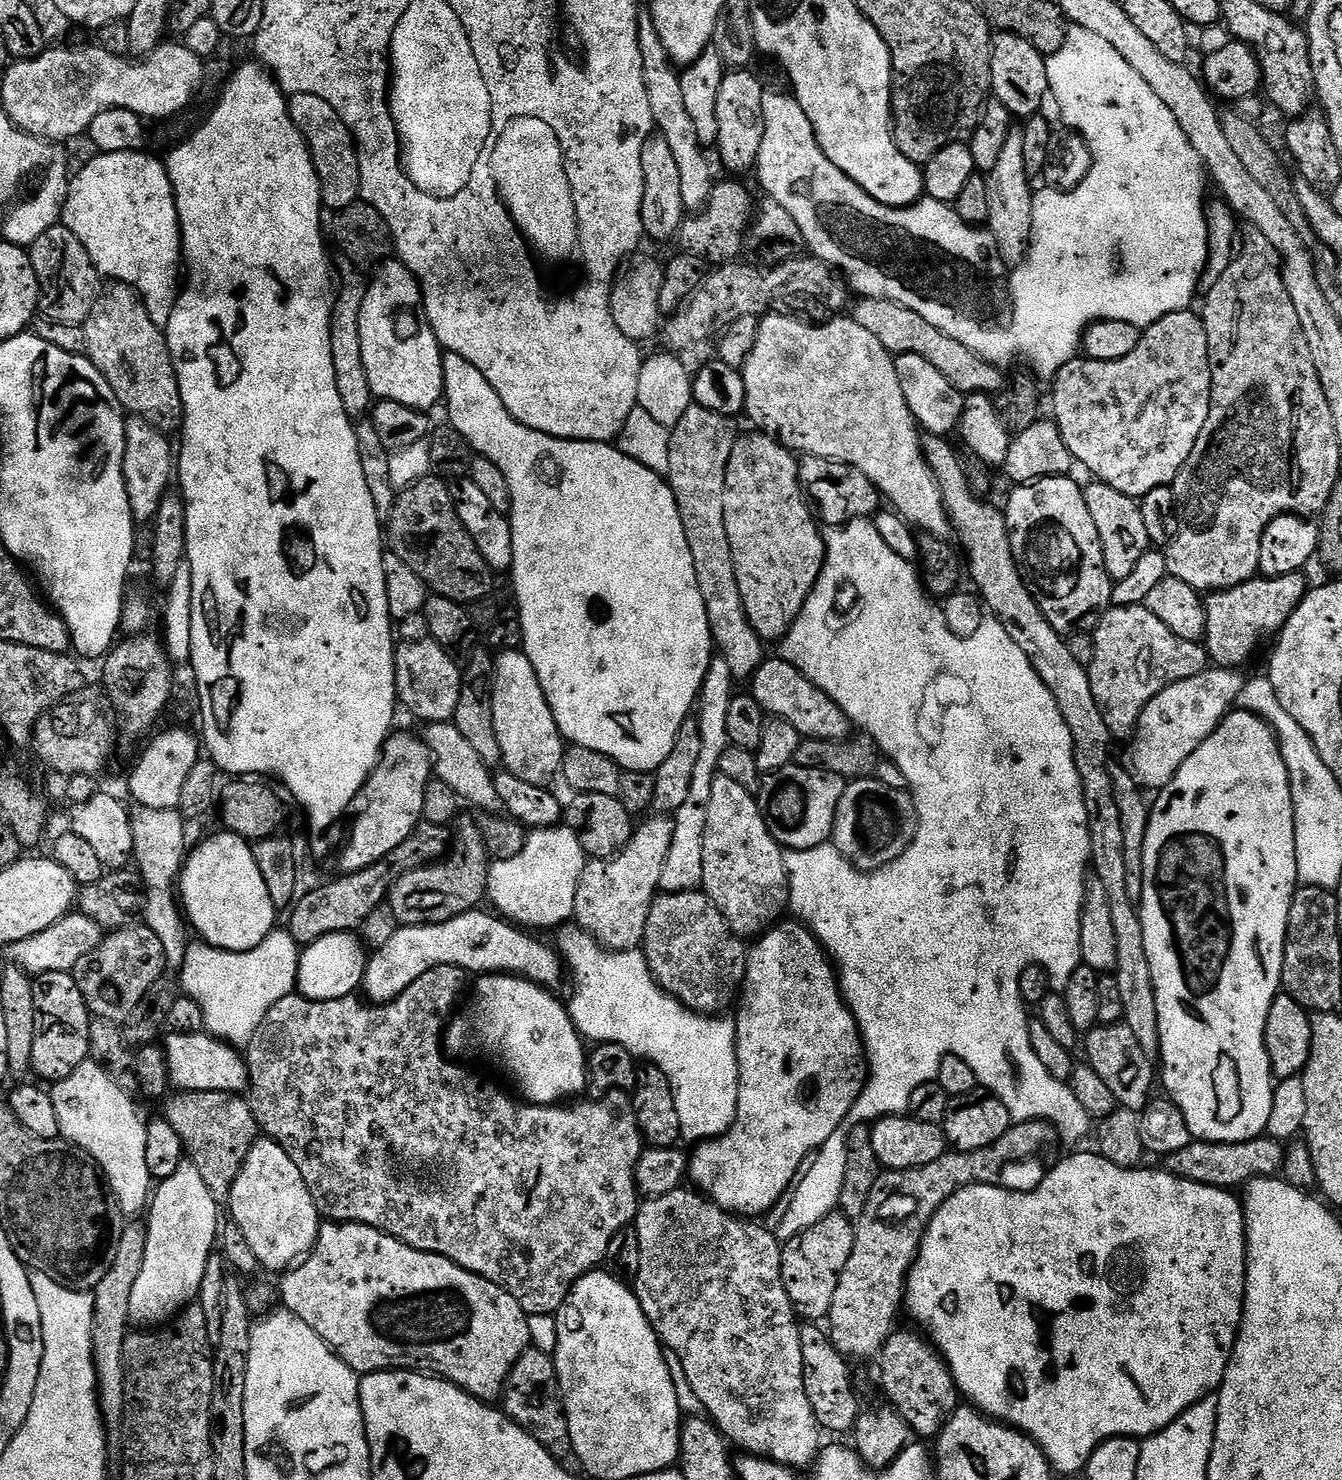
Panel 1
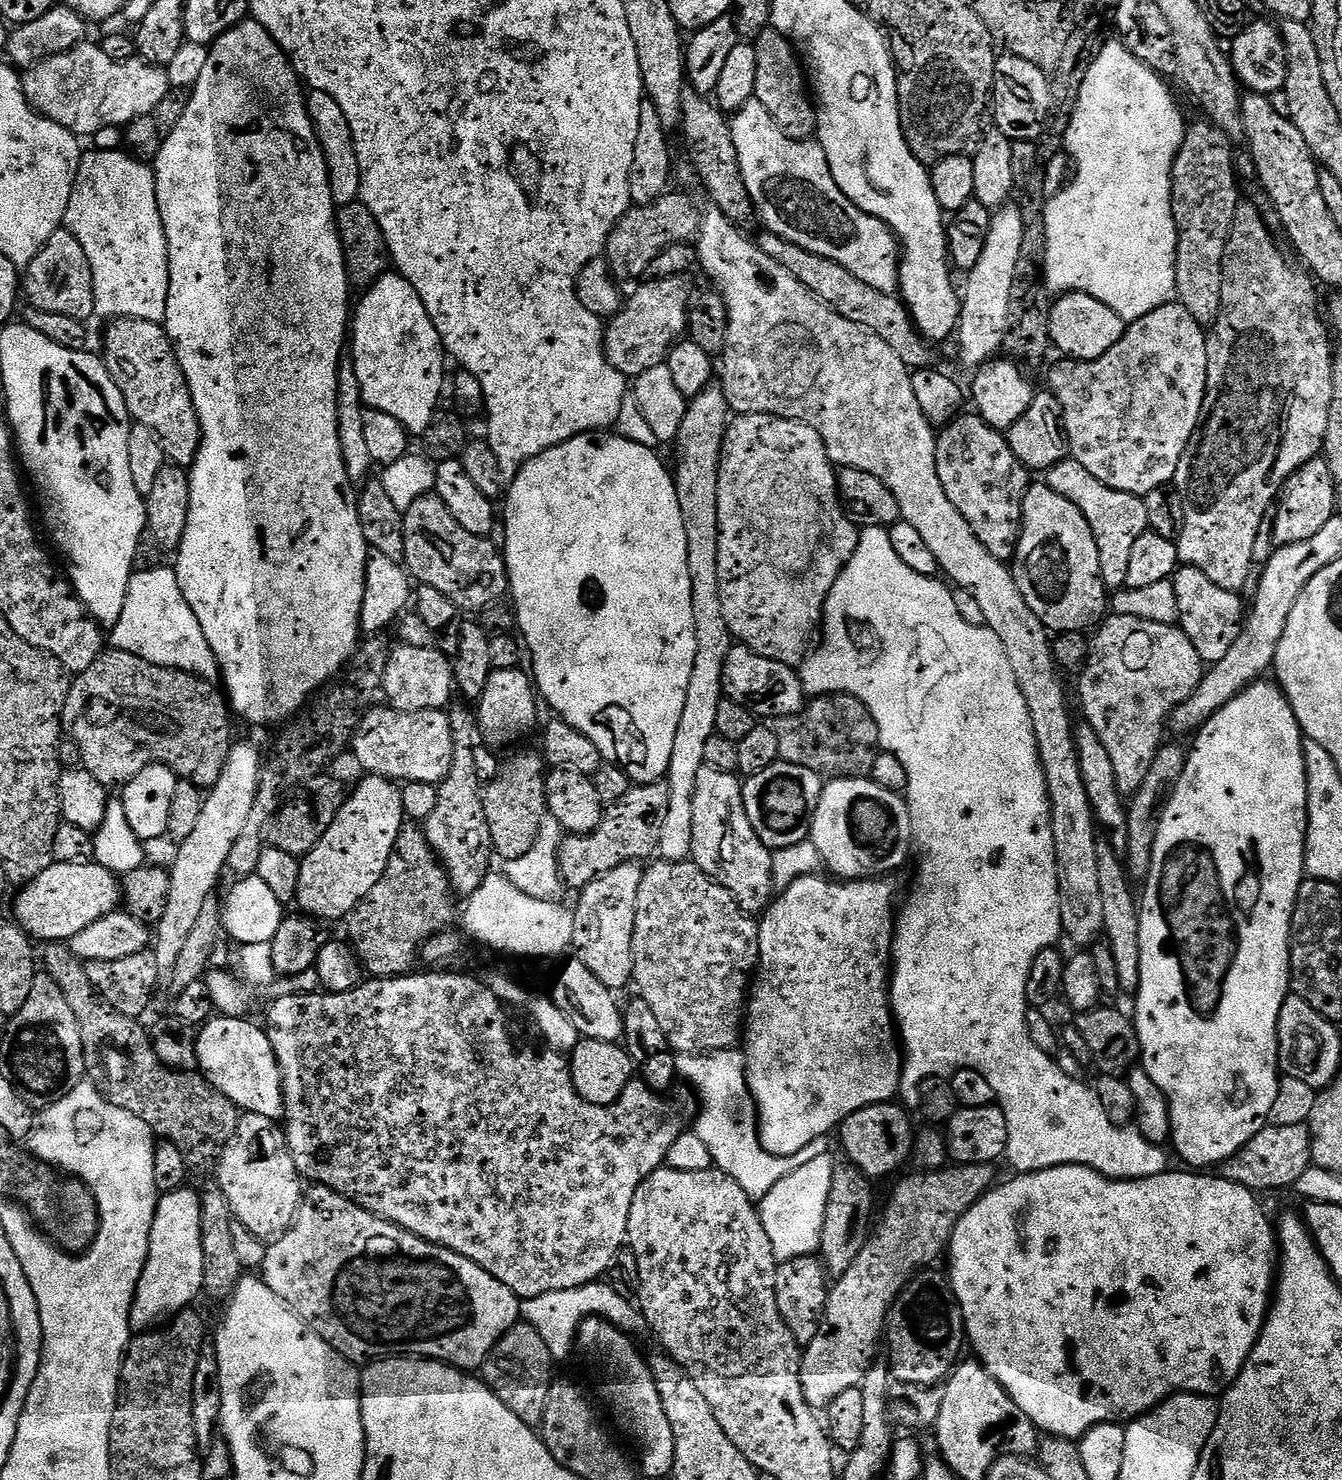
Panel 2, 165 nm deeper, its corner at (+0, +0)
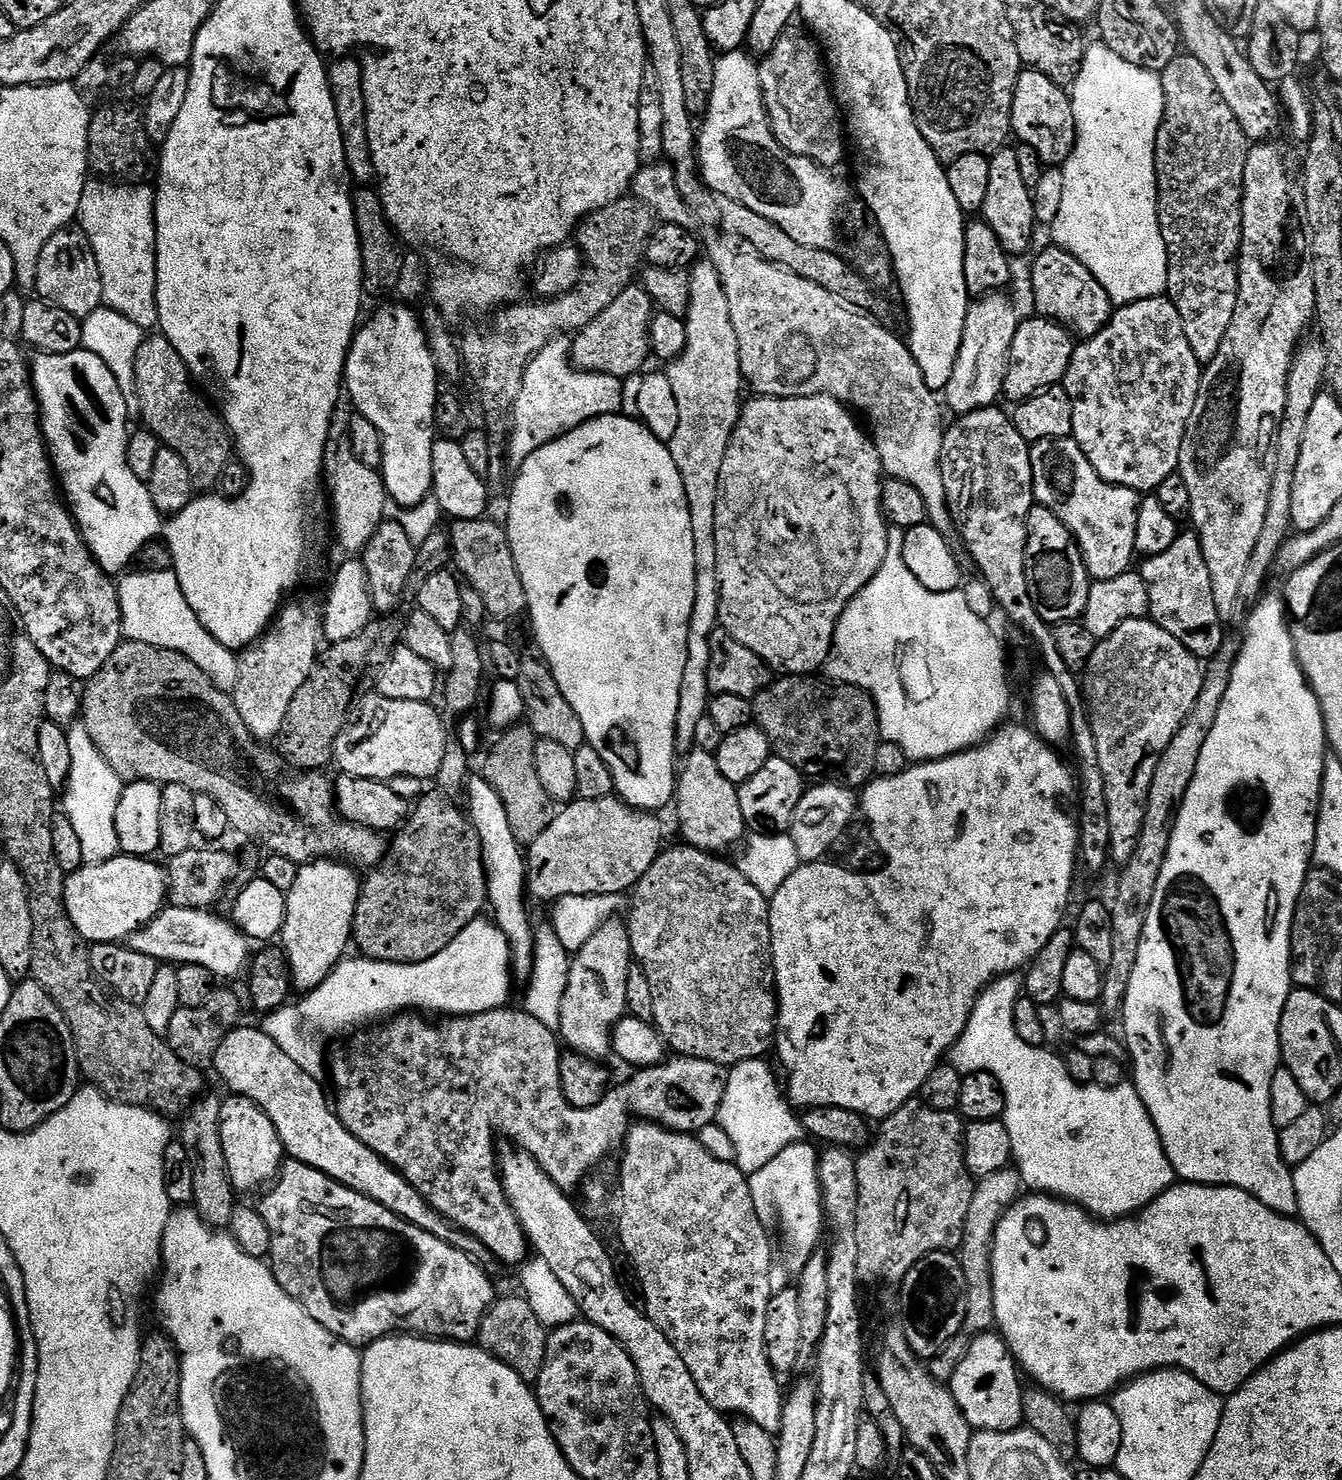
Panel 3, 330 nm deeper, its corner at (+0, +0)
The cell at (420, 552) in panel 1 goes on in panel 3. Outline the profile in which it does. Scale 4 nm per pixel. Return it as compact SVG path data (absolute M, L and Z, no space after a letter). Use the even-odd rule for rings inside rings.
M487 518L458 520L451 527L451 563L462 577L463 583L474 589L478 598L482 598L485 613L496 620L512 620L519 612L523 613L528 603L522 590L522 578L514 566L514 554L510 550L507 531Z

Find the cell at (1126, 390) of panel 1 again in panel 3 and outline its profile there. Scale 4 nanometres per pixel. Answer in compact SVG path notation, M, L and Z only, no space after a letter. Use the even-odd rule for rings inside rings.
M1167 295L1151 296L1133 304L1119 305L1113 311L1110 322L1102 331L1087 337L1073 347L1062 387L1066 390L1066 394L1070 394L1070 406L1074 410L1071 439L1078 442L1082 454L1086 454L1086 458L1090 458L1090 466L1094 466L1094 470L1098 470L1098 474L1106 482L1117 484L1123 488L1133 488L1141 494L1152 494L1155 493L1158 486L1162 486L1162 482L1166 482L1166 478L1177 475L1182 446L1188 439L1190 425L1197 415L1198 405L1202 400L1202 362L1194 354L1194 350L1190 350L1190 342L1186 342L1186 330L1182 330L1182 314L1178 314L1178 310Z

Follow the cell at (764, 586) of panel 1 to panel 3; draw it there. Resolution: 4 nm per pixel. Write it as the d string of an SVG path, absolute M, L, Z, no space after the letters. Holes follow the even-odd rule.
M756 396L752 401L745 403L740 410L740 421L736 424L736 429L732 432L732 437L728 443L726 450L726 458L722 458L722 470L718 478L718 498L714 506L714 542L718 550L718 570L716 577L718 578L718 586L720 587L720 618L719 627L731 634L742 646L746 646L746 650L754 650L754 654L758 654L758 658L762 658L772 669L773 673L783 674L786 676L811 676L819 673L827 665L828 655L832 649L832 639L836 633L836 627L840 621L840 616L846 610L849 604L859 592L863 590L867 584L874 578L874 574L878 574L878 570L882 570L882 562L886 562L886 550L888 549L888 530L889 523L884 519L884 507L880 505L880 499L884 493L882 477L885 475L882 462L878 458L878 452L872 444L871 435L863 427L856 425L857 417L845 405L839 404L832 396L803 396L802 398L774 398L773 396Z

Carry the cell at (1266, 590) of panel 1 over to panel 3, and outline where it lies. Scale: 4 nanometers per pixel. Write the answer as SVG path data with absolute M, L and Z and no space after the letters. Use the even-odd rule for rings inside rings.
M1181 531L1180 537L1163 554L1147 557L1138 568L1150 594L1148 616L1162 630L1174 634L1182 646L1207 662L1219 652L1226 639L1225 621L1214 606L1214 586L1210 586L1210 570L1206 558L1198 546L1195 531Z

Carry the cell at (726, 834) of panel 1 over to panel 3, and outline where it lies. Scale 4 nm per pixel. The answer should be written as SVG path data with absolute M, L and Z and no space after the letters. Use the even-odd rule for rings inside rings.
M693 747L683 757L676 777L674 809L676 820L680 823L680 832L684 835L683 843L689 848L713 854L724 854L727 848L734 847L736 843L739 845L746 836L742 806L738 802L739 793L737 785L722 778L715 755Z

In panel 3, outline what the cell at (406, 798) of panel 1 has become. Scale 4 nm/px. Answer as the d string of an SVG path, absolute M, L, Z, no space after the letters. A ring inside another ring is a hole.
M317 858L301 864L298 867L298 878L294 878L294 886L286 893L286 914L284 925L278 940L284 949L284 959L288 961L290 984L293 989L301 988L301 993L307 994L317 988L328 973L345 959L344 952L350 948L352 940L352 923L358 906L361 877L353 865L343 863L335 858Z

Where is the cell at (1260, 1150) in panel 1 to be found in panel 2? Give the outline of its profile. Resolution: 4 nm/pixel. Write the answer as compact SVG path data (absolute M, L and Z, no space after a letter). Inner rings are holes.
M1268 1124L1261 1132L1254 1134L1238 1154L1219 1165L1218 1172L1221 1177L1234 1182L1250 1191L1263 1194L1263 1192L1276 1192L1279 1188L1291 1189L1306 1174L1308 1168L1313 1167L1311 1156L1311 1134L1307 1124L1298 1126L1274 1126Z

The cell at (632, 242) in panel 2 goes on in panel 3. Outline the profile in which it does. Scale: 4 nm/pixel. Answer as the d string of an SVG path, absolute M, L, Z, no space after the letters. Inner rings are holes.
M621 198L613 204L585 216L578 225L574 240L583 257L580 281L561 296L541 299L540 304L513 302L501 307L485 328L472 328L459 341L463 356L463 371L480 391L480 408L484 411L483 431L488 433L490 464L486 484L495 490L504 484L504 471L510 468L508 459L508 433L512 430L512 406L522 388L524 371L528 363L544 349L549 341L561 334L575 334L585 328L618 294L633 283L636 260L641 259L644 244L654 227L654 217L642 204L632 198Z

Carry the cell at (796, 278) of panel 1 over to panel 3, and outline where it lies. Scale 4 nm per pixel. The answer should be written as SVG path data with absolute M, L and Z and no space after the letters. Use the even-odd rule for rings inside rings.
M629 286L594 322L575 333L570 344L570 359L582 372L597 372L603 376L625 378L641 371L642 366L650 360L648 346L648 328L652 325L654 305L643 287Z

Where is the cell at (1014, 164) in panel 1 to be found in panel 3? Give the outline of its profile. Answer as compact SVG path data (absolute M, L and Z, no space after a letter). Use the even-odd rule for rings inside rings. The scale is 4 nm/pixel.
M1004 294L979 297L969 307L966 326L962 330L958 362L954 362L954 374L942 393L947 407L949 404L954 413L963 414L990 407L997 403L996 399L1001 399L1004 379L1008 373L1008 355L1014 342L1017 323L1016 308Z

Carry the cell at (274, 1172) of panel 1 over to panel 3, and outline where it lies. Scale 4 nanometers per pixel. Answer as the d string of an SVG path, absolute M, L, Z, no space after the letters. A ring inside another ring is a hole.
M229 1095L220 1106L222 1154L226 1154L226 1170L237 1193L263 1189L275 1181L286 1153L274 1122L250 1098Z

